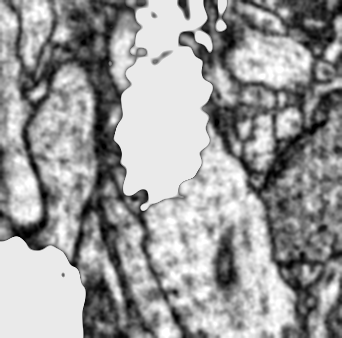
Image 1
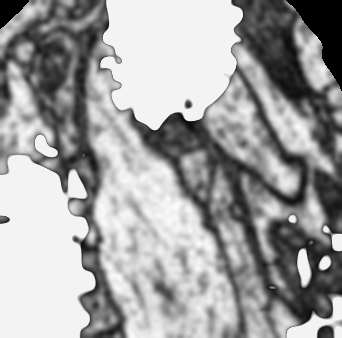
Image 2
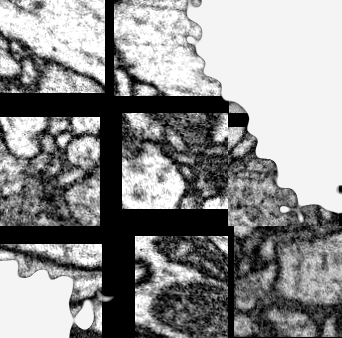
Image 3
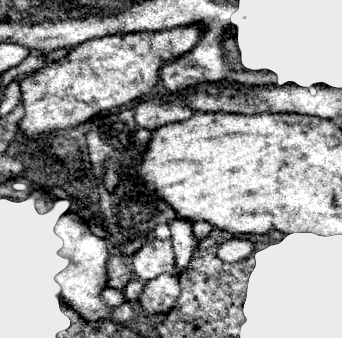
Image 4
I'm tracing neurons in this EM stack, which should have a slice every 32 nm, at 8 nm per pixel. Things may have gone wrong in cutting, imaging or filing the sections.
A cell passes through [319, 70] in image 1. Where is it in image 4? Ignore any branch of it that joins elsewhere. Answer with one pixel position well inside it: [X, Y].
[123, 314]

